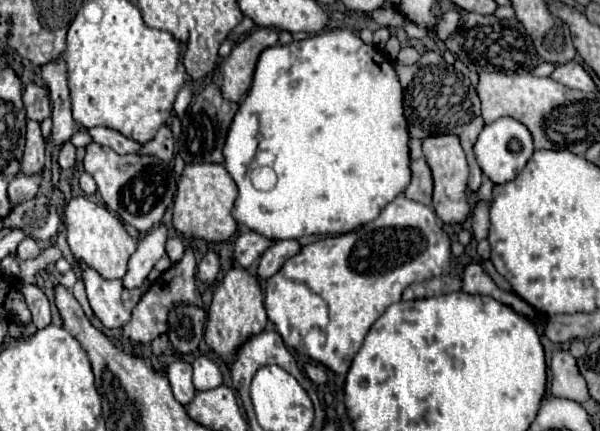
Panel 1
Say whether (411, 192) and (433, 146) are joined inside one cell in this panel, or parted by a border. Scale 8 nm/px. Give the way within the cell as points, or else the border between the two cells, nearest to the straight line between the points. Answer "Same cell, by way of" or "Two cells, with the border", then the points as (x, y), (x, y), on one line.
Two cells, with the border (424, 156), (426, 157), (430, 170), (432, 171), (434, 181), (432, 205)

